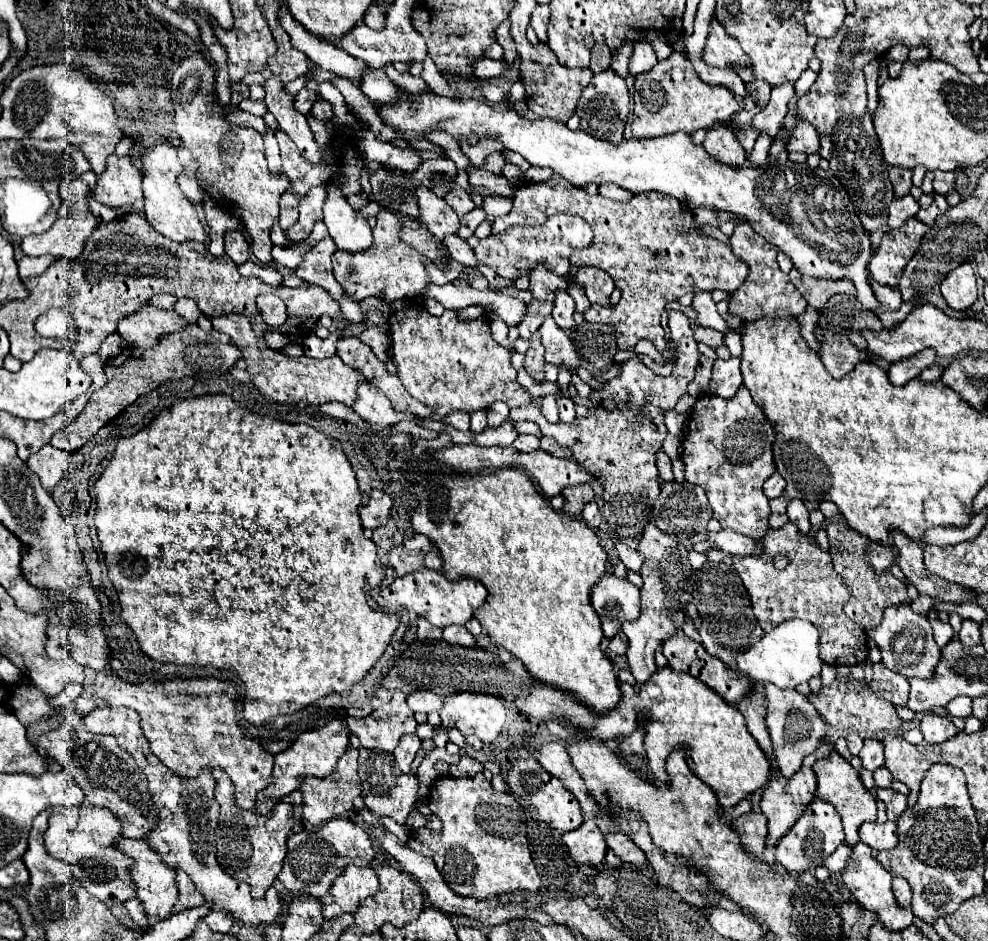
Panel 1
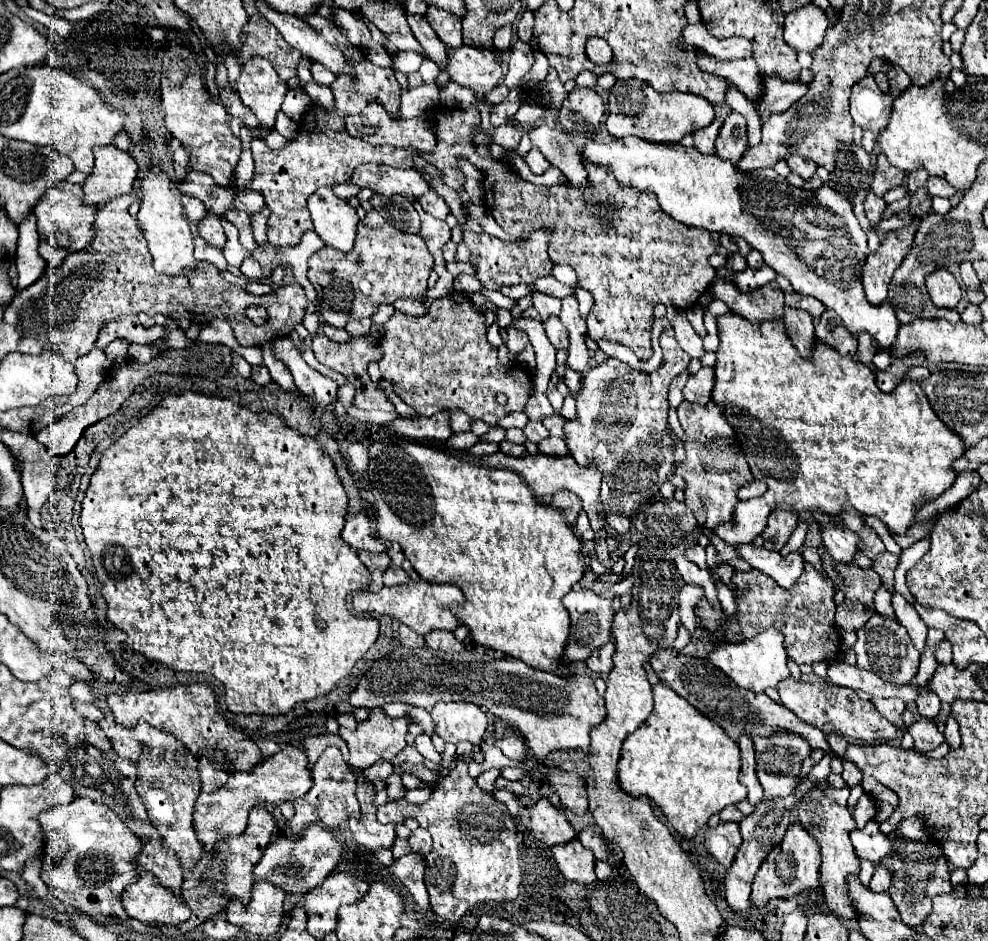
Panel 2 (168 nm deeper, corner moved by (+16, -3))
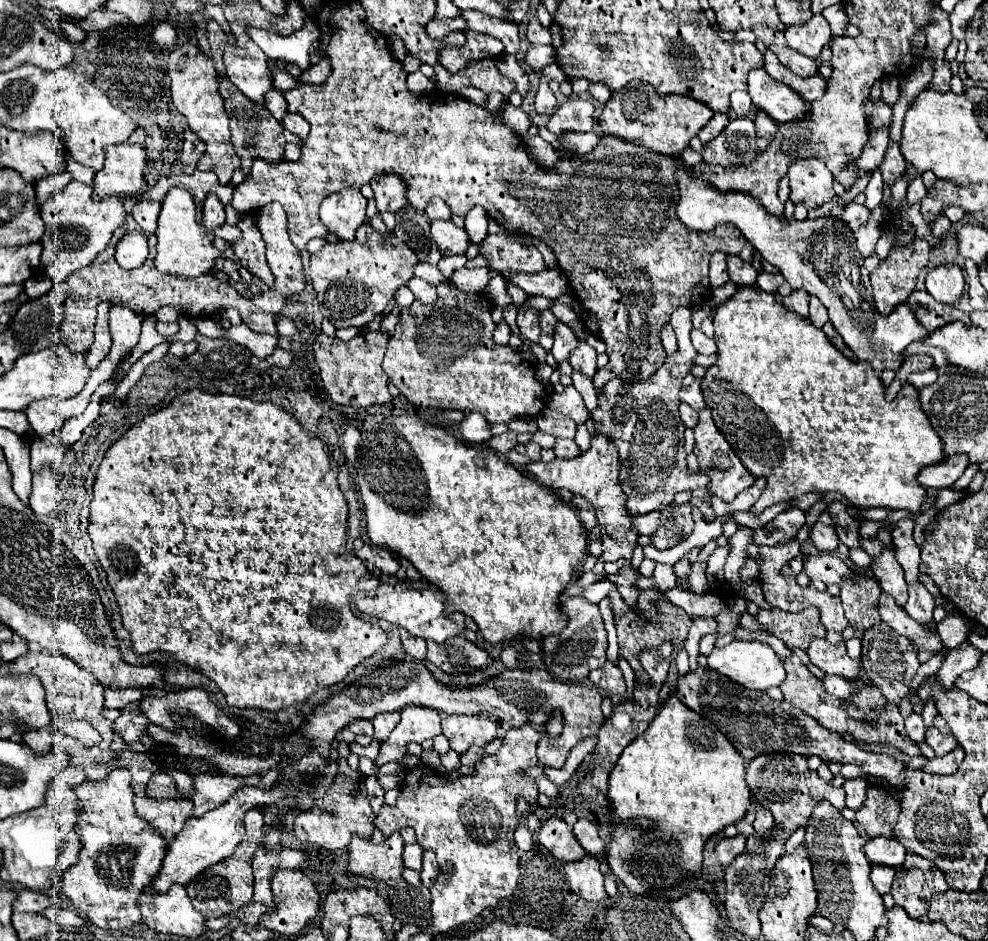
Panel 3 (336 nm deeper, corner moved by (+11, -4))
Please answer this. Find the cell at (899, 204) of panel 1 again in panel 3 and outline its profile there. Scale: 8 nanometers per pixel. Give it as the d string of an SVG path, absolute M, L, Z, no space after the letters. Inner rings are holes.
M855 202L847 204L845 210L843 210L843 214L841 214L843 222L845 222L851 230L861 228L861 226L867 222L869 216L871 216L871 210L869 210L867 206L863 206L863 204L855 204Z

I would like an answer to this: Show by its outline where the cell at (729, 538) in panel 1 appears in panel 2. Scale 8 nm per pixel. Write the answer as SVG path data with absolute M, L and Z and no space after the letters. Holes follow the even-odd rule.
M738 545L736 547L744 561L748 561L754 569L762 571L764 575L772 577L780 587L788 589L796 583L796 579L804 573L804 557L802 553L790 553L782 557L780 553L768 551L756 545Z

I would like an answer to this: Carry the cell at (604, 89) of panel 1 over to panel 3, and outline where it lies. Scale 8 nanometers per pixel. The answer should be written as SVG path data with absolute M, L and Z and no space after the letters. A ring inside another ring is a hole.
M571 98L565 104L561 104L551 120L547 122L547 128L553 134L559 134L563 130L575 130L575 132L589 132L595 124L595 106L593 102L585 98Z

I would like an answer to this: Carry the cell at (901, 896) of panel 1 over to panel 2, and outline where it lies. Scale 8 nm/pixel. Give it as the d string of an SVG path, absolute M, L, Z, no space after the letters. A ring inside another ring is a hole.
M876 863L874 875L872 875L872 881L870 881L870 889L874 893L882 893L882 891L888 891L890 883L892 883L892 875L888 873L888 869L882 863Z

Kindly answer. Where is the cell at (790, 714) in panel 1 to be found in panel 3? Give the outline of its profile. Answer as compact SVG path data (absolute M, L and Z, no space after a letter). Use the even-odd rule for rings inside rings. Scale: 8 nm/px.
M761 754L749 762L747 786L751 788L757 802L771 810L775 822L779 822L787 834L795 832L799 826L807 826L809 814L819 800L829 800L837 810L845 808L845 792L843 788L835 788L833 784L823 782L817 772L809 770L807 756L801 754Z

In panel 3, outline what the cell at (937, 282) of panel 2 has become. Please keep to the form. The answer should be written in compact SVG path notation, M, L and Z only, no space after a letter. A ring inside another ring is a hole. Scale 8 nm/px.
M945 264L939 268L933 268L927 278L927 292L943 304L955 304L961 300L963 296L963 288L965 288L965 280L963 280L963 272L957 264Z

